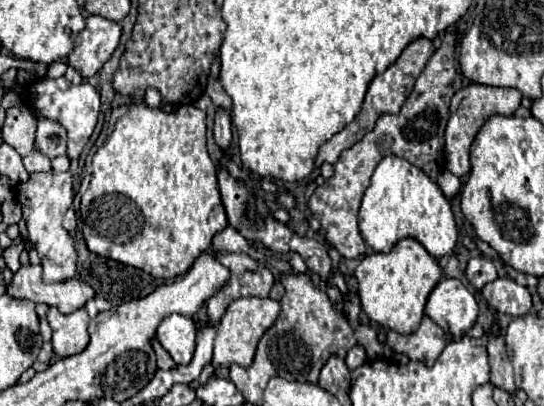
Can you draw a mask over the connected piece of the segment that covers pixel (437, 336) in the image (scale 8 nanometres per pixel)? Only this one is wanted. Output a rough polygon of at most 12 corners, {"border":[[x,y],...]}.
{"border":[[424,315],[410,335],[388,331],[396,353],[434,365],[444,331]]}

